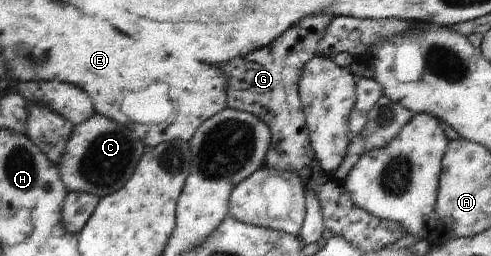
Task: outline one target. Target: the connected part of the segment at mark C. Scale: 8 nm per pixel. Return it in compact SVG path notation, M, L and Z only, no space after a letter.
M96 113L74 127L55 169L68 192L88 193L100 199L124 187L145 151L146 147L128 127Z

